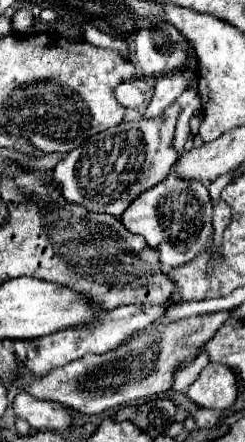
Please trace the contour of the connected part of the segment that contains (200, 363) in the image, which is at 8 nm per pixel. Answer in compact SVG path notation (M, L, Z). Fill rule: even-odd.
M201 351L191 365L187 365L185 369L179 369L179 371L177 371L177 377L175 377L175 381L173 381L173 391L185 395L185 393L187 393L187 387L199 377L201 369L203 369L207 363L209 363L209 357L207 357L205 351Z

